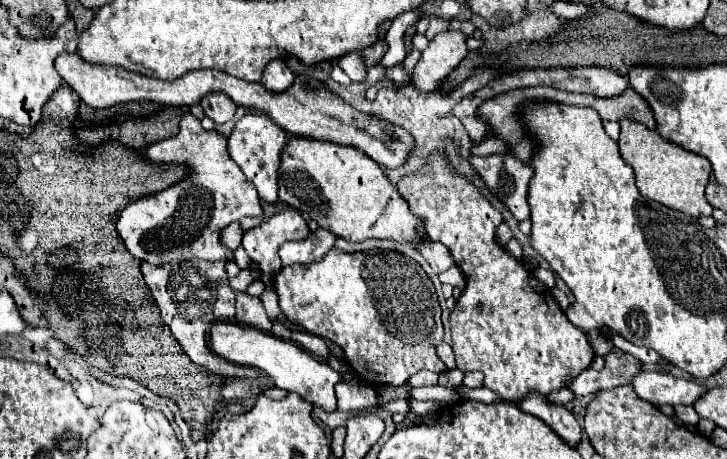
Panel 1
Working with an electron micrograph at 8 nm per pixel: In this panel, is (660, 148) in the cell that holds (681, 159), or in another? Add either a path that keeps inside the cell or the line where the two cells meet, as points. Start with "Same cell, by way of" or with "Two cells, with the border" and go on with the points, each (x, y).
Same cell, by way of (673, 153)

